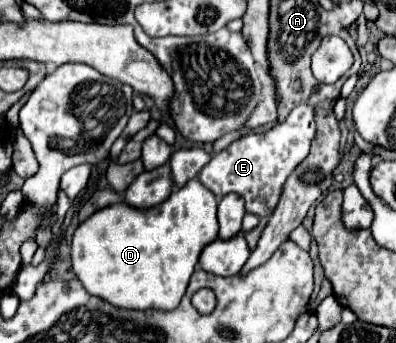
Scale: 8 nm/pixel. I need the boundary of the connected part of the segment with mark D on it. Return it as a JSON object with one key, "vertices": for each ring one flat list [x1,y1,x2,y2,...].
{"vertices":[[191,180,183,188,171,192,171,196,163,204,149,210,137,210,121,202,101,208,99,212,83,220,77,226,71,244,73,272,83,288,87,288,87,292,99,296,101,300,107,300,117,308,173,310,179,306,189,278,195,272,201,248,217,238,217,228,217,198,207,188,203,188,201,182]]}

